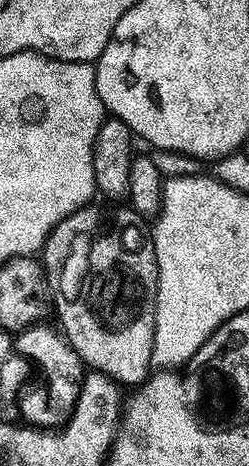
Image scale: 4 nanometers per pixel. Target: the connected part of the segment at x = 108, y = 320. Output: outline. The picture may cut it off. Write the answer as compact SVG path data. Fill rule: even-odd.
M89 203L84 208L74 211L62 223L58 223L52 228L52 234L44 241L42 257L45 262L64 261L64 266L60 269L60 278L56 281L56 313L60 316L59 328L67 341L74 347L77 355L83 359L85 366L89 370L106 375L111 381L119 383L121 386L139 387L148 380L153 372L152 352L154 351L154 323L156 322L156 284L158 283L158 263L156 262L156 252L149 230L143 229L146 225L145 218L139 217L130 207L108 207L103 209L97 203Z

